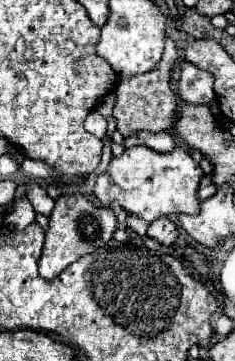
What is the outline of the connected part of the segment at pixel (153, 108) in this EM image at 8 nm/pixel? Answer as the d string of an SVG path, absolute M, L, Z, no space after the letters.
M166 35L165 52L161 62L155 66L155 70L147 74L137 74L133 78L121 80L115 94L117 102L113 106L113 116L117 120L117 130L123 138L133 136L135 132L147 130L147 132L171 132L173 130L173 118L177 110L177 94L171 86L171 70L177 64L177 46Z

